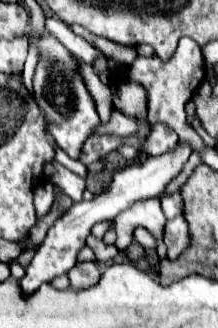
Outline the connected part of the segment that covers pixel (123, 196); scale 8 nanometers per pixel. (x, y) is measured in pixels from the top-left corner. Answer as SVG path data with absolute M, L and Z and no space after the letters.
M178 142L176 148L172 148L172 152L152 156L144 164L134 164L134 166L126 166L126 168L118 170L112 176L108 190L94 196L94 200L90 200L90 202L82 200L82 202L74 204L64 216L60 216L54 222L54 226L48 230L44 242L40 244L36 256L32 258L30 266L26 268L26 276L20 280L20 286L24 288L24 292L34 292L36 288L40 288L42 282L52 282L52 278L56 278L60 274L68 274L68 270L76 264L78 252L86 246L86 238L94 224L106 222L106 220L112 222L122 210L128 210L134 202L160 196L164 192L166 184L180 174L180 170L184 168L184 164L188 162L192 152L194 150L190 144Z

